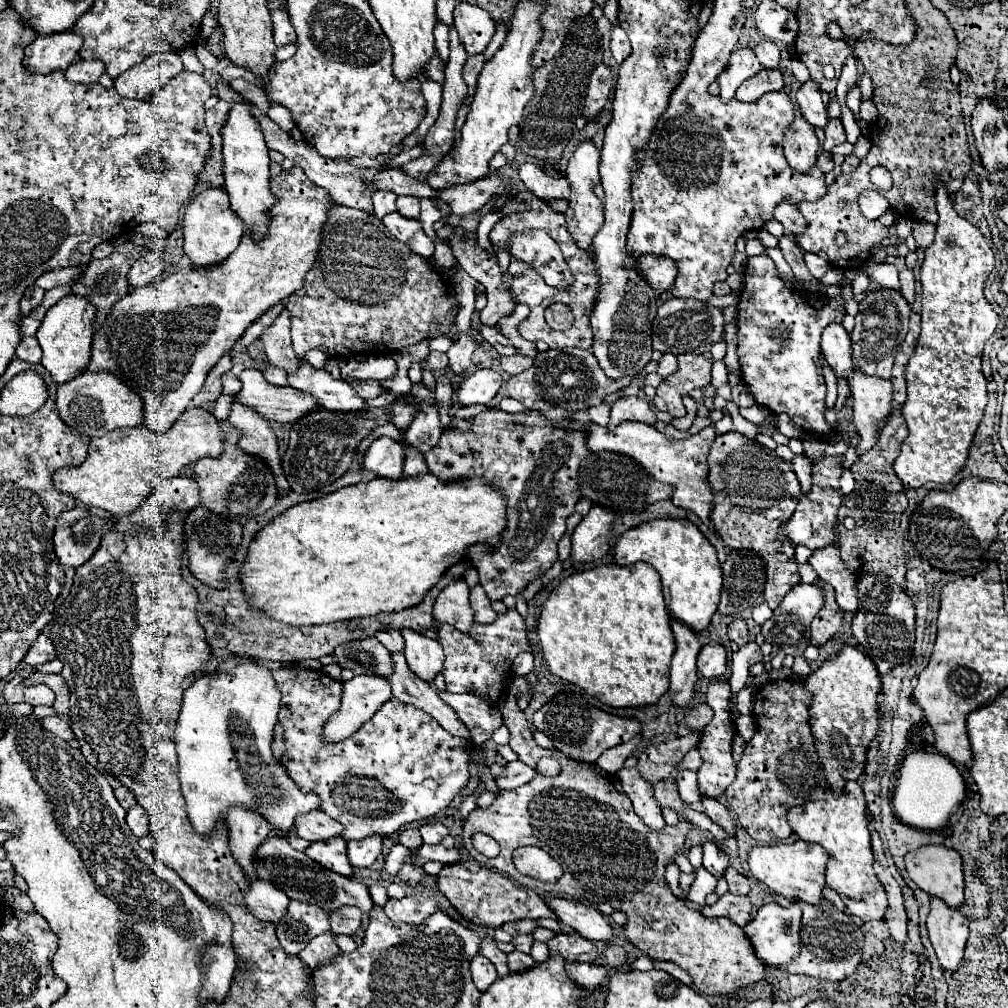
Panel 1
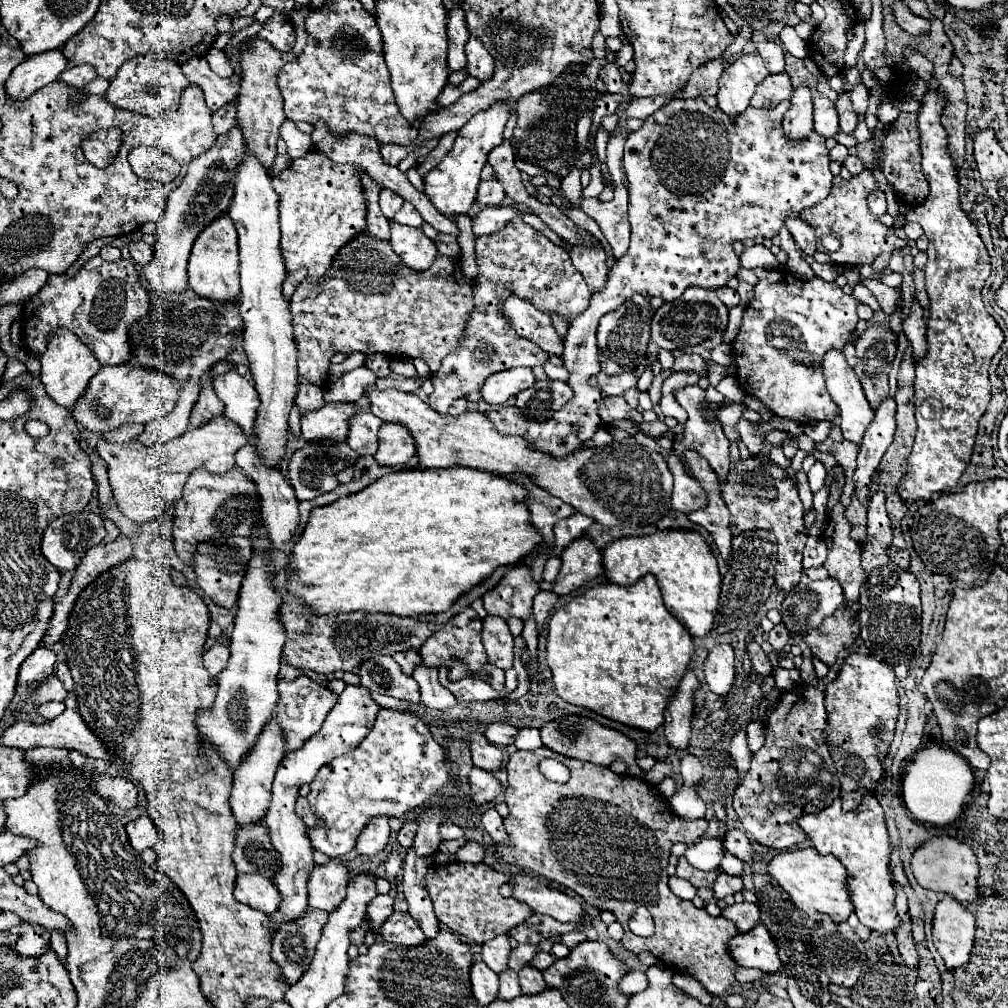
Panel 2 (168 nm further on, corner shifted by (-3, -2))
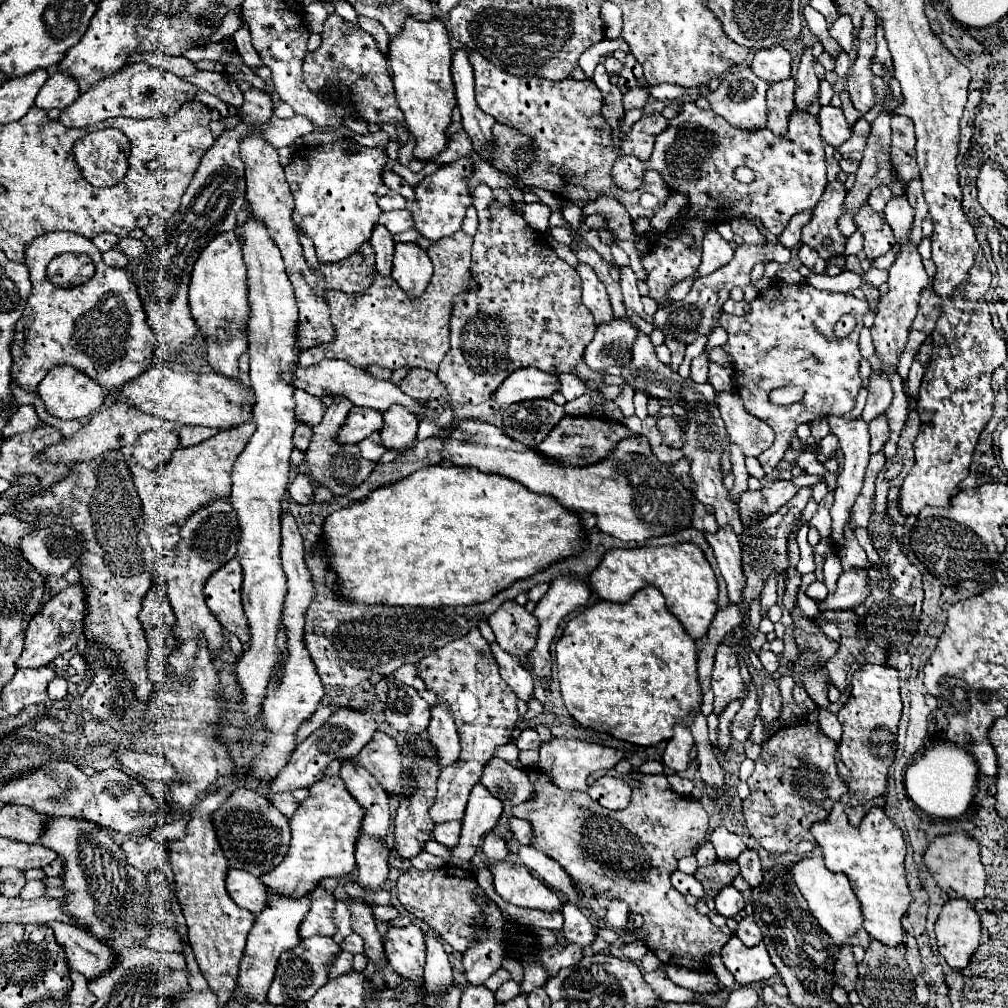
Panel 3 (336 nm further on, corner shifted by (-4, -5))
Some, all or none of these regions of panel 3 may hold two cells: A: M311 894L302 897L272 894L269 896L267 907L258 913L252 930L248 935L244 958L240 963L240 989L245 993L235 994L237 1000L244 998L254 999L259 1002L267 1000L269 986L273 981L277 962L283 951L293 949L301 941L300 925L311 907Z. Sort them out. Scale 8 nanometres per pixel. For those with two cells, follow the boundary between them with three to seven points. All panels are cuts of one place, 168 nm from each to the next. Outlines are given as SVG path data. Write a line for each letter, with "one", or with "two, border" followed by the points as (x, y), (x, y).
A: one

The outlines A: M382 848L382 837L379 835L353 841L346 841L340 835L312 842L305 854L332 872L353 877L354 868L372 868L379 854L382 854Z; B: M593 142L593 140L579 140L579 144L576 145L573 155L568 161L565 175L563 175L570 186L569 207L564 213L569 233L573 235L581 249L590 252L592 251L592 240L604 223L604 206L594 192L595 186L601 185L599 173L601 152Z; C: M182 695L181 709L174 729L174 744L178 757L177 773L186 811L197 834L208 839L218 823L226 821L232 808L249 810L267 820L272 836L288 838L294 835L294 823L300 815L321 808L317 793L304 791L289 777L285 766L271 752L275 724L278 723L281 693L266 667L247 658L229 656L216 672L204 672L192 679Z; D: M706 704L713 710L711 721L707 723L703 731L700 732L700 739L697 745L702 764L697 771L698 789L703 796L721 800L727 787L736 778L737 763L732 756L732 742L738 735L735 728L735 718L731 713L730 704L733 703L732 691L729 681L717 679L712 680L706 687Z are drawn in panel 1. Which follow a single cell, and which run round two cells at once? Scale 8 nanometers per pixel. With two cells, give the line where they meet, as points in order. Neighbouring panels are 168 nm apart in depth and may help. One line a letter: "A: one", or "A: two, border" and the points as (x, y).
A: two, border (346, 841), (346, 858), (353, 868)
B: one
C: one
D: one

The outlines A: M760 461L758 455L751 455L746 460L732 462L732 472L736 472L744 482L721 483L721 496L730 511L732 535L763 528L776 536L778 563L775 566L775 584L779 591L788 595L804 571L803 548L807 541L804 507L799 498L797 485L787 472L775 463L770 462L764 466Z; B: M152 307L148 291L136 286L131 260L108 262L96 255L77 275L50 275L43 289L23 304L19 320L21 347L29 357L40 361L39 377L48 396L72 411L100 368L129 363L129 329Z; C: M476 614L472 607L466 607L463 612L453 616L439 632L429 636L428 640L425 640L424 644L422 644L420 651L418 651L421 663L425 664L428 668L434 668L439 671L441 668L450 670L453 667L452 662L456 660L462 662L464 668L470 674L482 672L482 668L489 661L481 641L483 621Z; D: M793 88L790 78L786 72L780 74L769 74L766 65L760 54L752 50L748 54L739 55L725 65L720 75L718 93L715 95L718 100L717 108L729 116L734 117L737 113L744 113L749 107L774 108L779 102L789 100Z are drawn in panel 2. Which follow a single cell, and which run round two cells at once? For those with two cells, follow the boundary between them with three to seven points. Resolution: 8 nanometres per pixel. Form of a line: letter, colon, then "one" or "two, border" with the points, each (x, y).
A: one
B: two, border (38, 359), (45, 350), (51, 335), (58, 328), (65, 327), (90, 350), (102, 366)
C: one
D: two, border (769, 74), (755, 88), (755, 92), (749, 100), (751, 106)

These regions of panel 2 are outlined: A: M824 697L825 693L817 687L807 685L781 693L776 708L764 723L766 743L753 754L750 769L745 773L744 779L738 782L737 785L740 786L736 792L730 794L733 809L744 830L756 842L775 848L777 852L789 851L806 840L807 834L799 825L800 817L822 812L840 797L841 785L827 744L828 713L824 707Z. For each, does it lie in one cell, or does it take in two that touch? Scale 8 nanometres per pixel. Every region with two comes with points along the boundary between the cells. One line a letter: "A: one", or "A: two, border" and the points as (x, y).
A: one

